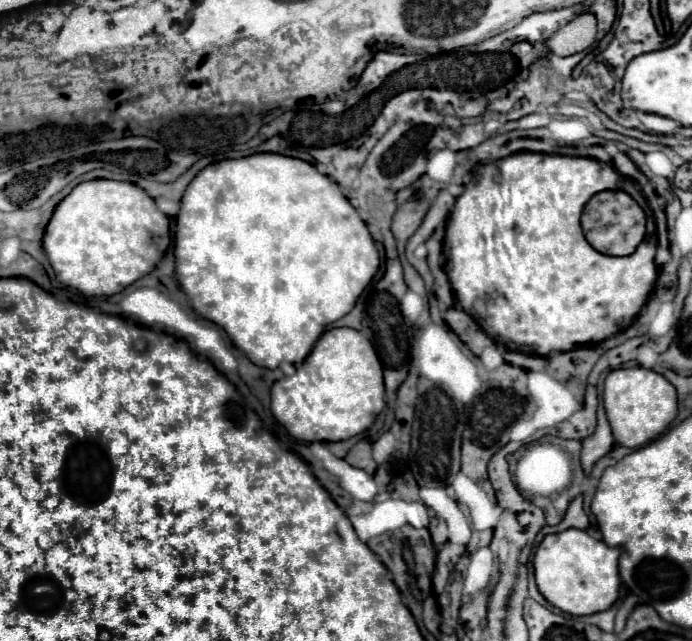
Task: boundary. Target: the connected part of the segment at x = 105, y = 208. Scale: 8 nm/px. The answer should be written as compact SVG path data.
M93 179L78 184L58 206L44 234L44 252L54 268L56 280L76 288L86 296L112 296L134 284L138 278L154 270L156 262L170 246L170 220L156 208L154 200L132 182Z

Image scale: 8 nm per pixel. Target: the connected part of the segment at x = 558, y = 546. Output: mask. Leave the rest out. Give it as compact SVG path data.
M570 528L560 534L548 534L534 554L538 590L562 612L574 616L604 612L619 598L619 556L620 548L606 546L602 540L588 535L586 530Z

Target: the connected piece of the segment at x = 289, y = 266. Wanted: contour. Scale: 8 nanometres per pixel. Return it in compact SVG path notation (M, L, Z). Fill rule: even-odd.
M252 154L246 158L238 158L238 160L222 160L216 164L208 164L206 168L202 168L196 174L196 178L188 184L188 188L182 196L180 216L176 218L176 246L174 246L176 278L180 282L180 288L190 298L192 308L200 316L222 326L226 330L226 334L230 336L230 340L240 350L244 350L246 356L256 366L278 368L282 362L300 364L310 354L310 350L316 344L316 340L320 338L320 334L330 324L334 324L336 320L340 320L354 308L358 296L364 292L364 288L370 284L370 280L376 276L376 272L380 268L380 254L374 246L374 240L372 240L364 220L358 216L358 212L346 200L344 194L342 194L342 226L338 226L338 214L340 214L338 200L340 200L340 186L336 182L332 182L328 176L320 174L312 164L298 160L298 158L282 156L282 154Z

